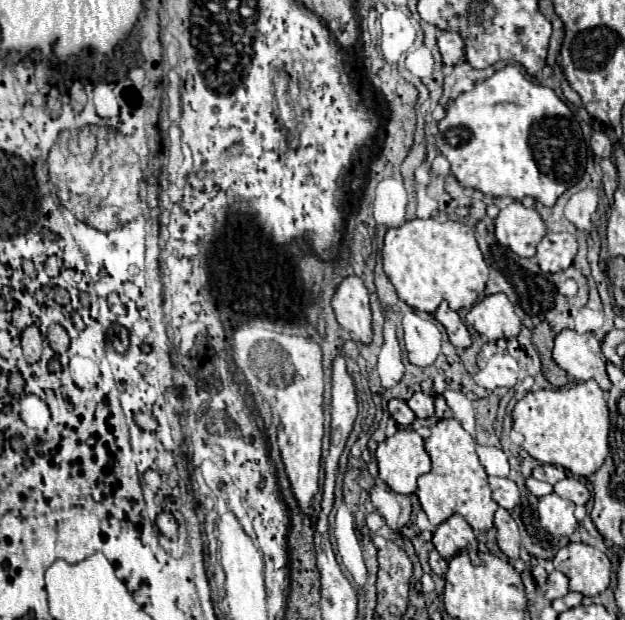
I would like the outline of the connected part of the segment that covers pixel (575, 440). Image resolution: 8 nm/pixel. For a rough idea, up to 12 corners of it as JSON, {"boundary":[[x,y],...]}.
{"boundary":[[596,381],[528,393],[512,411],[538,463],[592,477],[608,447]]}

